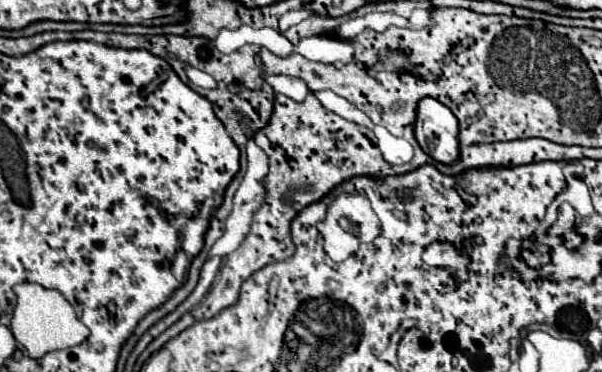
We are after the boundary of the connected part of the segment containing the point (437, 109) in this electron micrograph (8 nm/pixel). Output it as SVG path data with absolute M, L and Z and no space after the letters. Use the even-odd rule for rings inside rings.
M422 97L416 107L414 135L420 147L440 163L458 159L458 119L454 113L432 97Z

